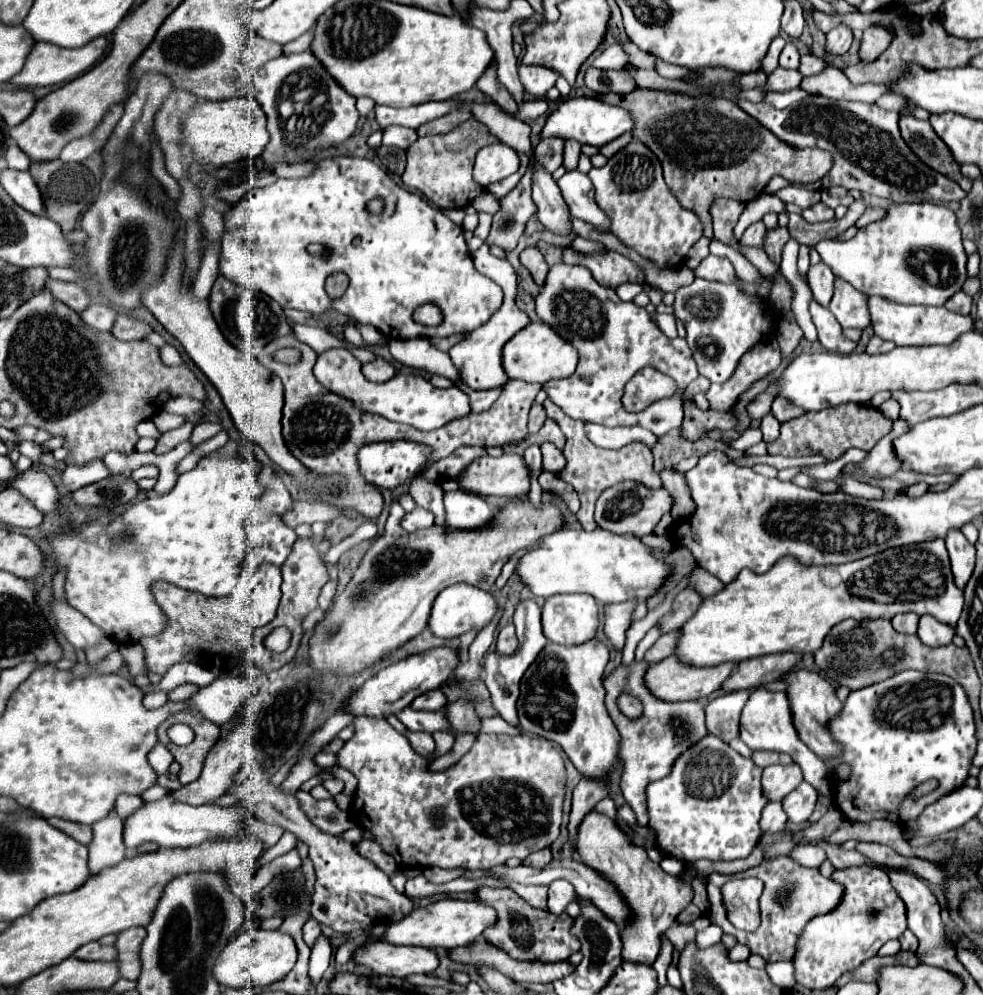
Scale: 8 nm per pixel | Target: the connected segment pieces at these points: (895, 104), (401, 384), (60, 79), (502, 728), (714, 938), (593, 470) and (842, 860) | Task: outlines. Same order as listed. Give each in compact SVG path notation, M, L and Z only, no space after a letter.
M884 95L876 102L876 105L888 111L900 112L904 108L904 99L898 95Z
M332 348L318 356L314 366L314 376L322 386L326 386L326 390L332 390L342 398L352 400L352 404L358 410L380 414L382 418L388 418L400 424L410 424L418 430L436 430L470 412L468 396L456 386L440 390L432 386L428 380L424 380L422 376L415 374L397 374L388 382L368 382L368 378L360 374L360 366L362 362L350 350Z
M104 36L88 42L82 48L72 48L72 50L70 48L60 48L60 46L54 46L54 44L46 44L46 42L36 42L34 48L30 50L28 58L26 58L24 68L10 82L14 86L20 86L20 88L36 88L36 86L52 86L52 84L70 82L70 80L78 78L80 74L84 74L86 70L90 70L102 58L104 48L106 48L106 38Z
M492 716L492 718L480 718L480 734L522 734L520 728L510 726L508 722L504 722L500 716Z
M708 926L705 930L697 933L696 944L698 944L698 948L708 948L708 946L718 944L720 938L722 938L722 930L718 926Z
M546 400L544 402L546 414L548 418L552 418L560 430L566 436L566 446L564 446L564 456L566 456L566 468L560 472L560 478L566 480L568 484L574 486L574 490L580 496L582 508L578 510L578 520L582 522L584 530L594 530L596 522L594 522L594 506L596 506L596 498L608 488L608 486L616 486L616 482L624 482L624 480L636 480L642 482L648 488L660 488L662 480L660 476L654 472L652 468L652 452L644 446L644 444L628 444L622 446L620 450L608 450L608 448L598 448L594 446L582 430L582 422L576 422L574 418L568 418L554 402Z
M816 840L814 844L818 844L820 848L824 848L826 850L826 854L828 854L828 860L834 864L834 868L836 870L844 870L844 868L852 868L852 866L862 866L862 864L866 864L866 858L860 854L860 852L856 852L856 850L842 850L840 846L830 846L830 844L826 844L824 840Z

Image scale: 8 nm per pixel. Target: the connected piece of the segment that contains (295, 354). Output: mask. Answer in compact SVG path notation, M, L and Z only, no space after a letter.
M280 348L274 352L274 360L282 364L296 364L300 360L300 350L296 348Z

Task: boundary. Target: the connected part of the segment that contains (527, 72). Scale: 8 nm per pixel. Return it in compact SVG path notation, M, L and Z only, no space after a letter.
M518 66L520 82L524 84L524 90L530 92L534 98L544 98L544 94L556 84L558 76L556 70L548 70L546 66Z

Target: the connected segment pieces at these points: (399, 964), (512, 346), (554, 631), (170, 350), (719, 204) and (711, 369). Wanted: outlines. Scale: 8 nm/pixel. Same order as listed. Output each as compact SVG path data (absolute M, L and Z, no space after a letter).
M372 942L356 950L354 960L366 964L378 976L406 978L410 974L432 974L438 966L438 954L422 946L392 946L388 942Z
M530 322L528 326L524 326L524 330L514 334L504 344L502 362L504 362L504 372L506 372L506 376L510 380L524 380L524 382L544 384L548 380L570 376L576 370L578 354L548 324L544 324L544 322Z
M556 594L542 606L542 628L550 642L582 644L596 636L598 606L588 594Z
M164 344L164 346L160 348L160 358L162 358L162 362L164 362L166 366L180 366L180 364L182 364L182 356L180 356L178 350L176 350L174 346L170 346L170 344Z
M714 200L712 204L712 220L714 220L714 236L740 252L740 242L734 238L734 226L744 212L746 204L736 200Z
M696 278L690 286L678 288L674 294L674 316L686 326L686 340L692 348L692 356L698 364L698 372L710 382L724 382L732 376L742 354L748 352L756 342L766 338L776 328L776 318L772 322L764 316L764 302L760 296L748 296L736 286L708 282Z

